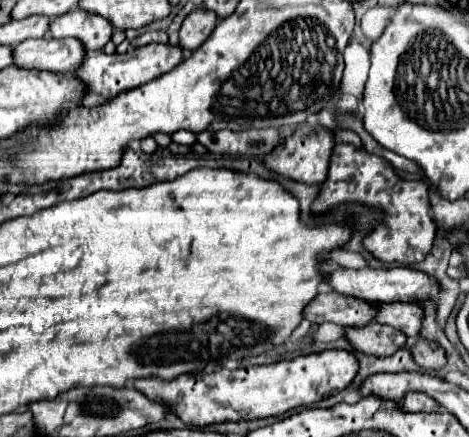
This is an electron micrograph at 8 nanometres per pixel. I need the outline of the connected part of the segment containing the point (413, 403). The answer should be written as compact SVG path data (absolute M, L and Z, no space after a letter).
M409 392L409 396L405 396L401 402L401 410L403 412L433 412L435 404L437 402L433 398L421 392Z

